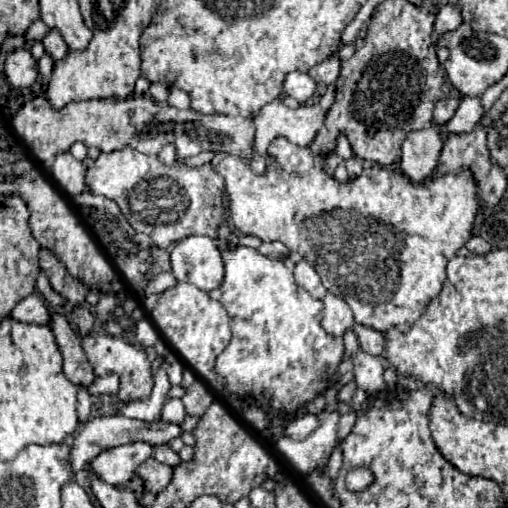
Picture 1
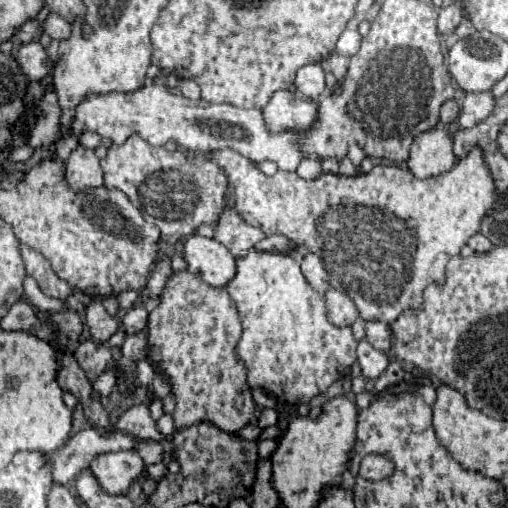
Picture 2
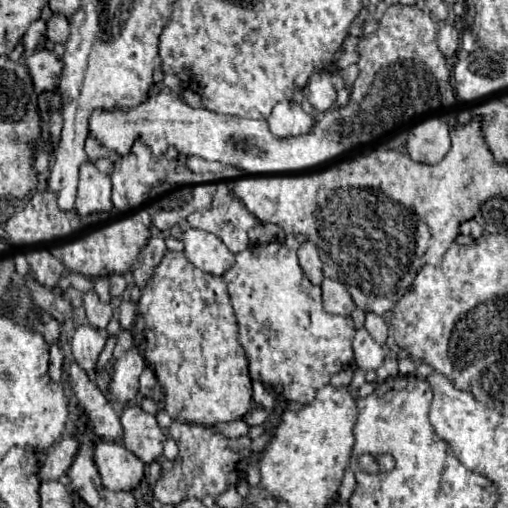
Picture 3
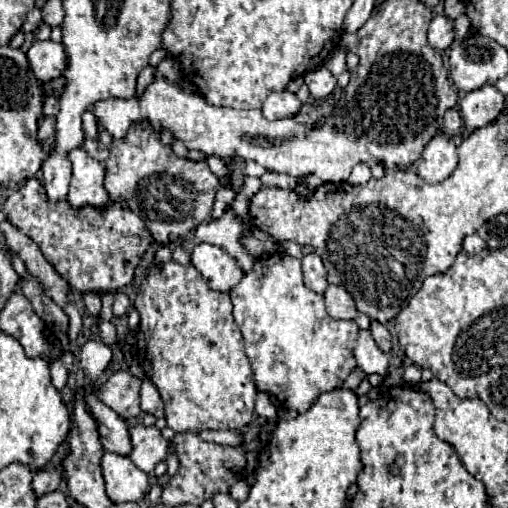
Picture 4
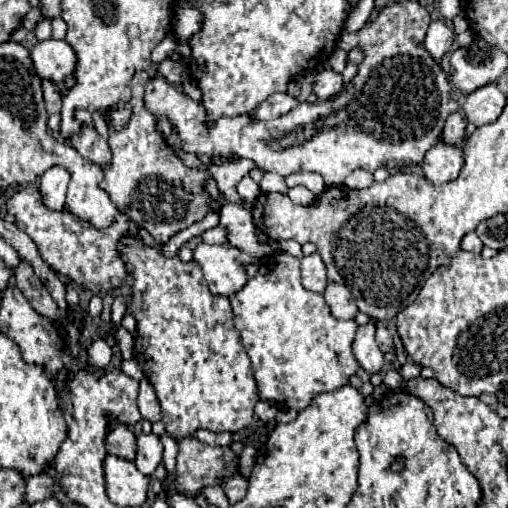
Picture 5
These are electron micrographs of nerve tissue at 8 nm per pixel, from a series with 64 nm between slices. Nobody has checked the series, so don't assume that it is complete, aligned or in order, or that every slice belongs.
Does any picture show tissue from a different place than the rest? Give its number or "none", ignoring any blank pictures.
none

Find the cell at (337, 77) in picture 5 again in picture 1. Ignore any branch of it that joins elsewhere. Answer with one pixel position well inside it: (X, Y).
(301, 85)

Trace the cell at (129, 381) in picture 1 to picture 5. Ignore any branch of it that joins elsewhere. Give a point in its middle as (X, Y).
(99, 353)

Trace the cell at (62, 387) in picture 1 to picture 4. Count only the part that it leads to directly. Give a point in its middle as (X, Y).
(25, 418)

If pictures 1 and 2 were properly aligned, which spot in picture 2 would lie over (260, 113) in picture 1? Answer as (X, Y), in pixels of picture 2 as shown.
(268, 106)

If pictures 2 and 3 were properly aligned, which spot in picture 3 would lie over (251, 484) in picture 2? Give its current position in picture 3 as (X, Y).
(249, 478)

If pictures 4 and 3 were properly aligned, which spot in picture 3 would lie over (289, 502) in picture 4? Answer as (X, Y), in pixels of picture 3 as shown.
(287, 496)

